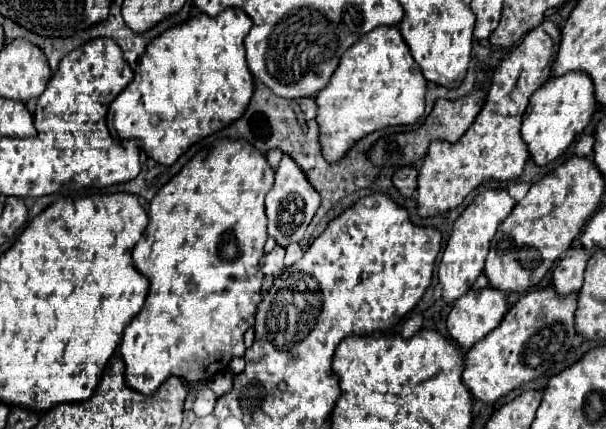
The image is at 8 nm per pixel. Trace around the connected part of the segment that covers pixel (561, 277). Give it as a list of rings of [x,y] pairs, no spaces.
[[[581,246],[571,248],[567,256],[559,260],[559,264],[553,270],[553,286],[559,294],[571,294],[581,288],[587,260],[589,260],[589,252]]]

